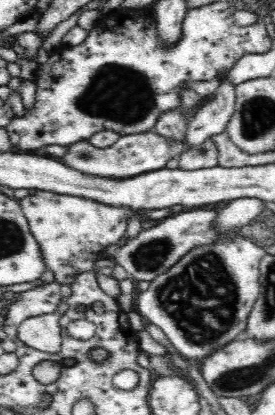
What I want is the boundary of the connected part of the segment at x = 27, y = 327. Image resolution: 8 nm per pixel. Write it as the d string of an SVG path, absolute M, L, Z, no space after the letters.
M68 300L58 306L54 314L27 318L18 328L18 337L26 345L42 352L55 353L61 347L60 315L69 309Z

